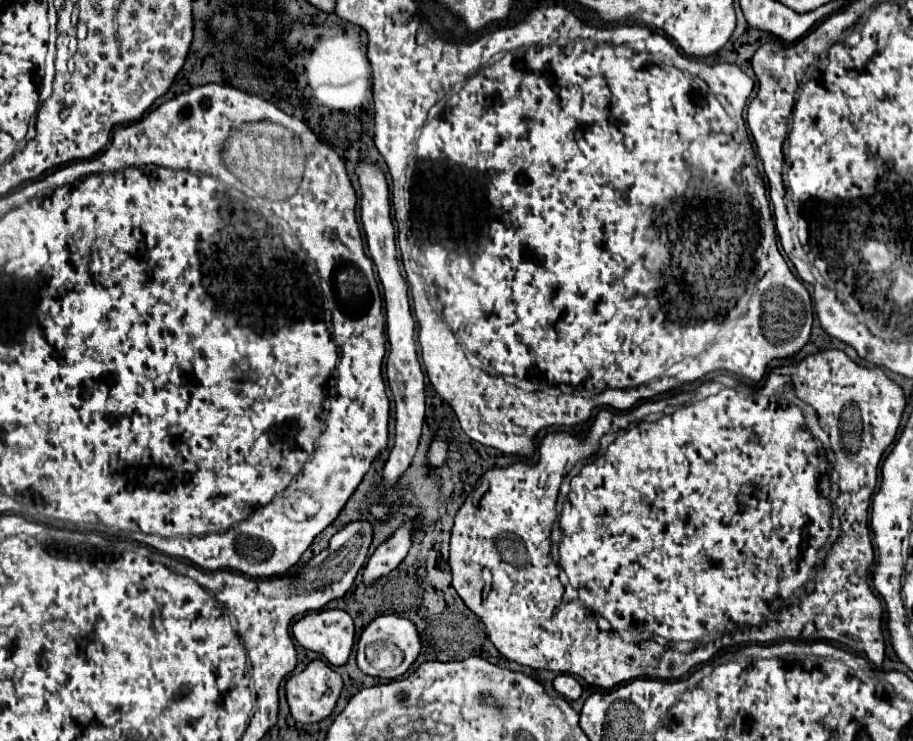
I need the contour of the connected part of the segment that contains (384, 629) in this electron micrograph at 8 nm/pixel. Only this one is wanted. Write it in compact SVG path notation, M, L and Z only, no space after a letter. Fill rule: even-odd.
M393 613L391 615L379 615L363 629L363 633L359 637L359 643L357 643L357 665L359 665L359 669L363 673L373 675L373 677L389 677L389 679L401 677L409 669L409 665L417 659L419 649L421 649L421 641L419 641L415 625L409 619L393 615ZM379 639L389 639L391 643L395 643L403 651L405 659L403 659L403 663L397 669L377 671L377 669L373 669L367 663L363 649L365 649L365 645L369 645L373 641L379 641Z

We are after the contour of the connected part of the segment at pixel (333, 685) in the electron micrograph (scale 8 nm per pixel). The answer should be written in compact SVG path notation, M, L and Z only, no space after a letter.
M321 659L311 661L301 673L293 673L285 683L285 693L287 693L289 707L291 707L291 715L299 723L317 723L317 721L325 719L327 715L331 715L341 689L343 689L343 679L337 671L333 671Z

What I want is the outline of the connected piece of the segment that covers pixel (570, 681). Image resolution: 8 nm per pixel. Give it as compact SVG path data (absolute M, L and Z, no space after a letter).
M557 675L553 679L553 687L559 695L563 695L565 699L579 699L583 693L583 687L579 685L579 681L571 675Z

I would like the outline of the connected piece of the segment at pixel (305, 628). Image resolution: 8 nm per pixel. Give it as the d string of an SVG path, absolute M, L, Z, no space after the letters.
M323 609L293 623L293 637L309 651L321 653L331 665L345 665L355 639L355 625L341 609Z

